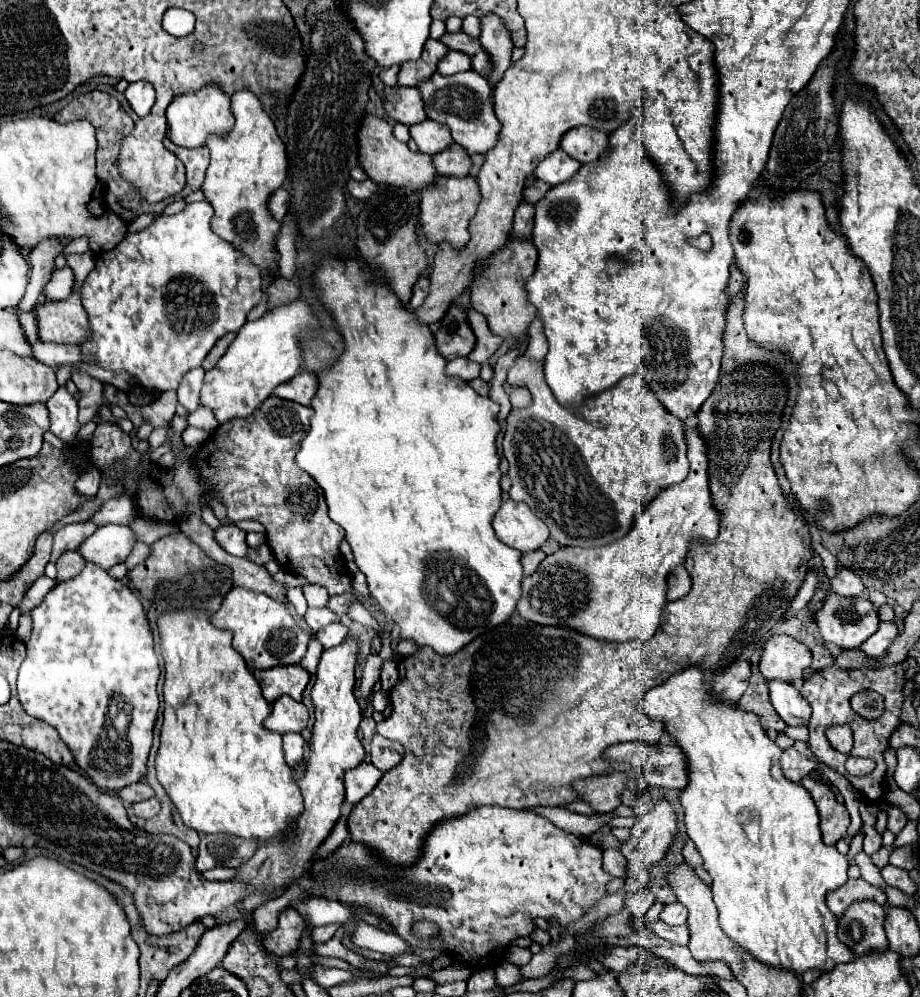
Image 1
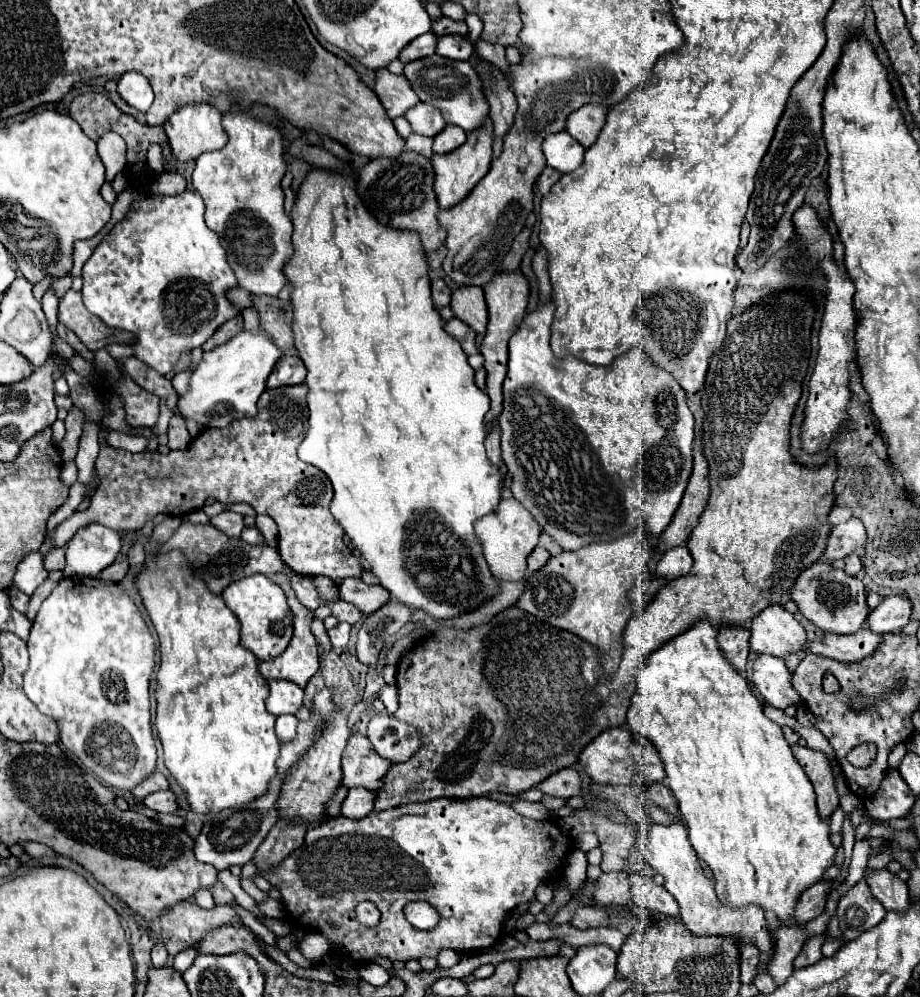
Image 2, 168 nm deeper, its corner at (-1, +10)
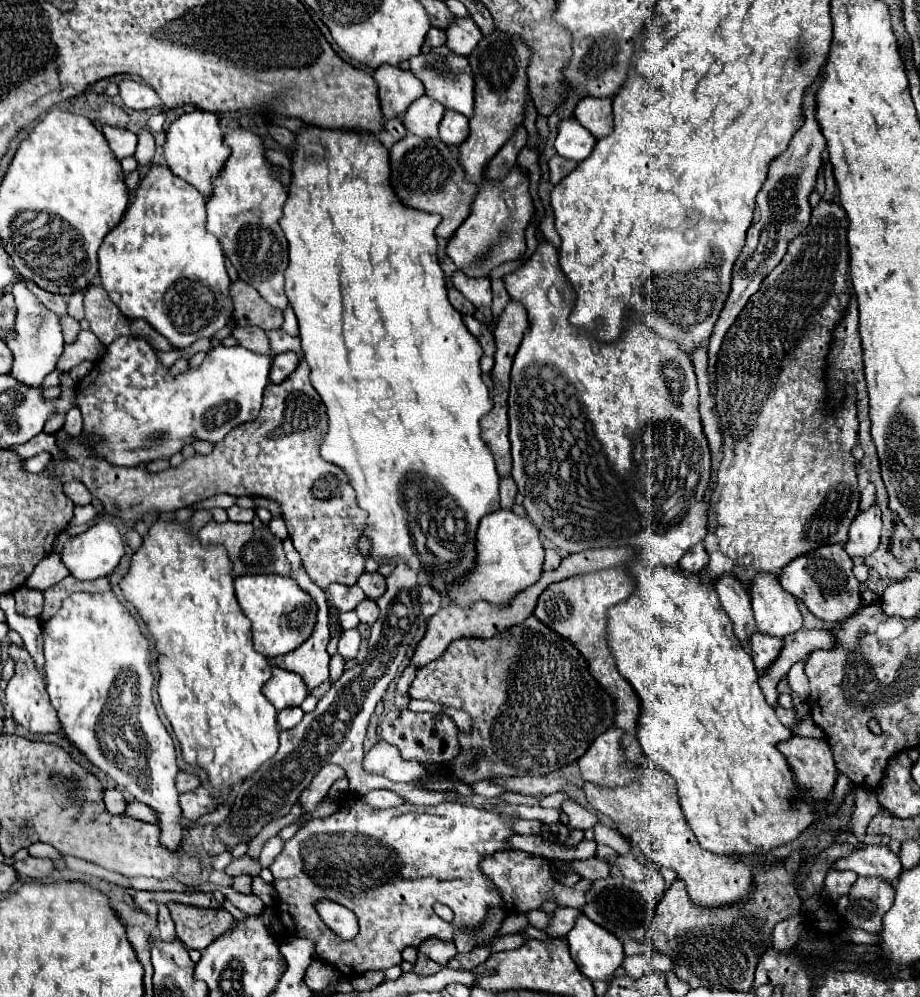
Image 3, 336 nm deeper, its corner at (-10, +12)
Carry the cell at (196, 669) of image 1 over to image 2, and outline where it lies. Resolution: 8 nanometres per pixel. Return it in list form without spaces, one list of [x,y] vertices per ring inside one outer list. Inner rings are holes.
[[[178,550],[162,554],[162,558],[152,556],[138,574],[136,588],[160,638],[156,730],[164,748],[164,764],[186,792],[188,806],[194,812],[206,814],[210,810],[238,808],[238,804],[266,794],[270,780],[278,774],[276,760],[280,756],[280,740],[274,730],[276,716],[264,708],[268,682],[258,672],[254,654],[240,644],[238,618],[226,608],[220,596],[206,590],[204,582],[192,578],[188,568],[186,558]]]

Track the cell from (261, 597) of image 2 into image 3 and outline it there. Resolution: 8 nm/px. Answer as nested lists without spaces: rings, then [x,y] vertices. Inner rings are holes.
[[[255,574],[235,578],[237,600],[253,624],[253,646],[267,658],[283,656],[301,646],[317,624],[317,604],[311,596],[299,588],[291,576],[279,574]]]

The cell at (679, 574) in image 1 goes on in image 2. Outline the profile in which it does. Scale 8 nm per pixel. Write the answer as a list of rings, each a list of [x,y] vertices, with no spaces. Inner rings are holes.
[[[676,546],[670,548],[662,554],[658,566],[656,566],[656,574],[666,578],[666,580],[676,580],[680,576],[686,576],[692,568],[692,558],[686,546]]]

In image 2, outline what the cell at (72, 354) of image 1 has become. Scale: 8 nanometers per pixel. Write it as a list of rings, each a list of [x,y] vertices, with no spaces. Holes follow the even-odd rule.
[[[108,344],[108,346],[106,346],[106,350],[108,350],[108,354],[110,354],[114,360],[134,356],[132,348],[124,344]]]

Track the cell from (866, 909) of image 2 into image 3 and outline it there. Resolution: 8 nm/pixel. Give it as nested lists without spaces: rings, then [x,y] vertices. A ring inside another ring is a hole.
[[[859,876],[849,892],[847,922],[853,928],[867,932],[879,932],[883,928],[883,916],[893,906],[895,890],[883,878]]]

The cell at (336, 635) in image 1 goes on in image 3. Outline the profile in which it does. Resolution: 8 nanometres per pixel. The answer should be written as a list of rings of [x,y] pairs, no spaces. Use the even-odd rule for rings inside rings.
[[[357,628],[353,630],[345,630],[339,638],[339,644],[337,644],[337,652],[343,656],[343,662],[349,662],[357,656],[357,650],[359,650],[359,644],[361,644],[361,634]]]

